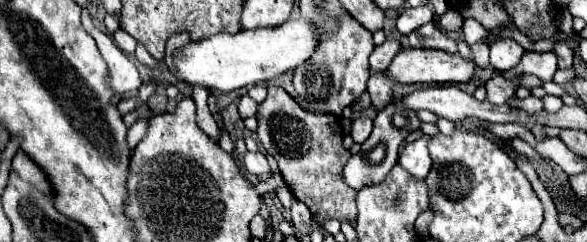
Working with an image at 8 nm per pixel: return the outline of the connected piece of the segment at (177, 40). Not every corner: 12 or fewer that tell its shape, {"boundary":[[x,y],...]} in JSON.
{"boundary":[[172,35],[166,45],[166,67],[170,69],[174,49],[190,43],[188,35]]}

